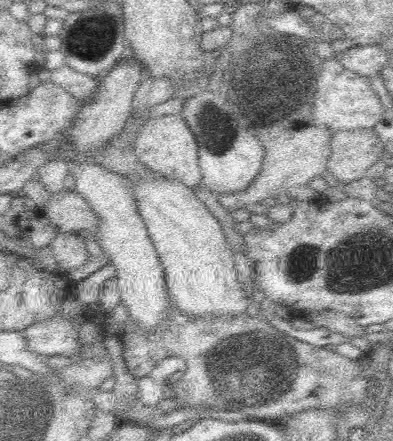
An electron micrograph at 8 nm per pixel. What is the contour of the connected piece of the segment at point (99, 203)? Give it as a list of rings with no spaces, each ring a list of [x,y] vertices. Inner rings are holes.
[[[92,160],[70,162],[69,174],[75,180],[74,190],[88,201],[98,220],[94,239],[106,255],[103,259],[107,259],[106,262],[112,263],[116,268],[118,290],[121,302],[128,307],[128,318],[142,328],[152,330],[164,320],[169,294],[159,256],[140,215],[132,181]]]

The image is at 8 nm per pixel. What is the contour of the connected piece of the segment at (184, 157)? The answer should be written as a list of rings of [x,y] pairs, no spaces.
[[[182,112],[172,116],[162,116],[156,120],[151,119],[150,122],[142,124],[134,142],[134,149],[138,162],[148,167],[150,171],[160,174],[160,178],[178,181],[191,189],[201,185],[202,171],[198,164],[199,145],[196,136],[184,122]]]

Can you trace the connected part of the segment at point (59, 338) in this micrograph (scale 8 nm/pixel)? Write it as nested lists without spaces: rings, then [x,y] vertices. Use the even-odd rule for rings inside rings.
[[[56,316],[38,324],[32,324],[21,331],[27,349],[43,356],[78,358],[83,339],[78,328],[67,318]]]

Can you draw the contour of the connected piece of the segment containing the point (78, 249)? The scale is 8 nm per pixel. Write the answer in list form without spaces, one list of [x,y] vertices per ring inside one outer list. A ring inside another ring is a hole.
[[[58,232],[49,246],[54,251],[52,262],[58,262],[62,272],[80,268],[87,261],[84,237],[76,233]]]

